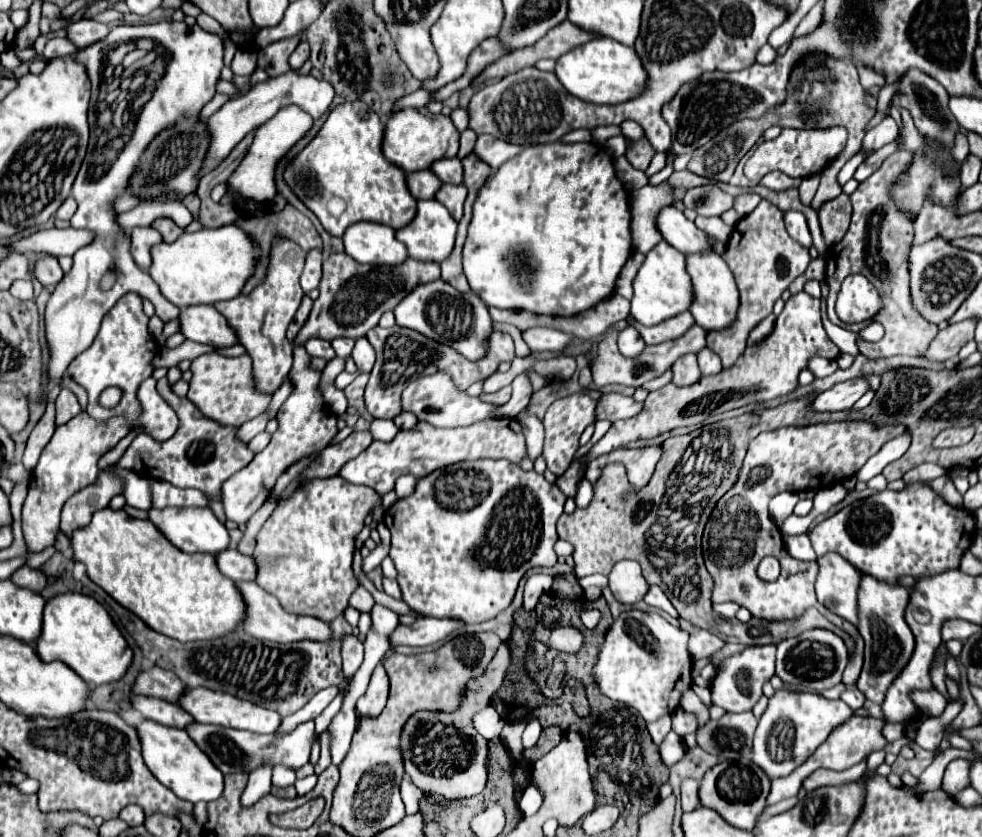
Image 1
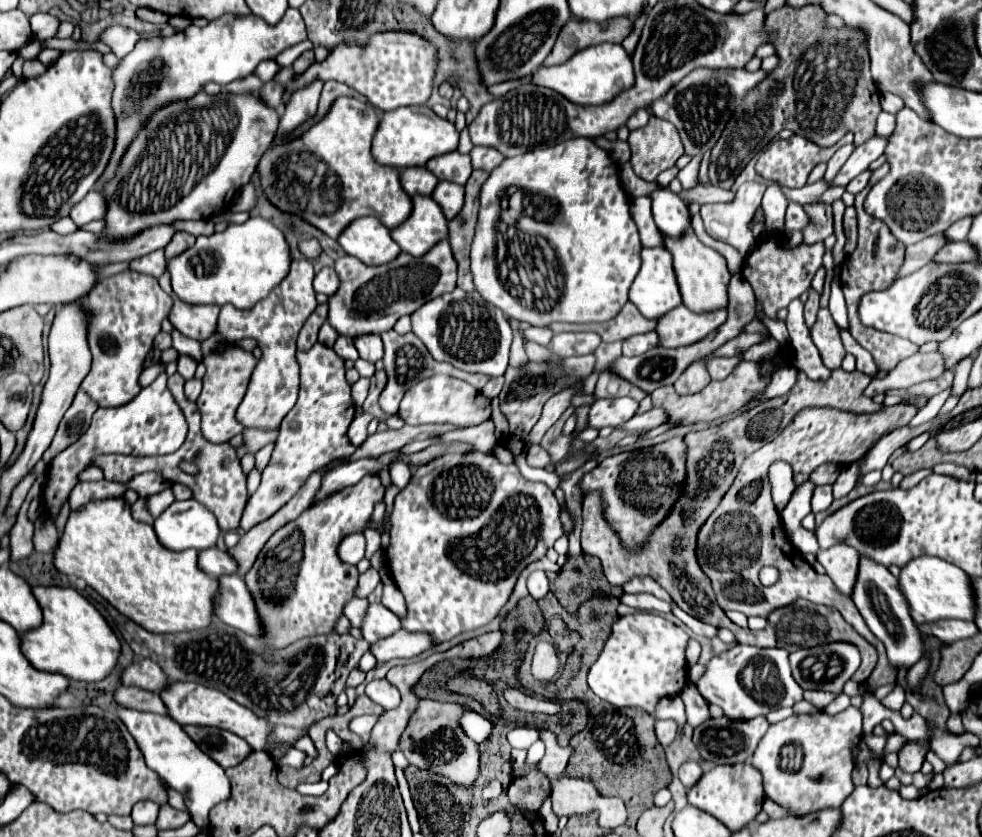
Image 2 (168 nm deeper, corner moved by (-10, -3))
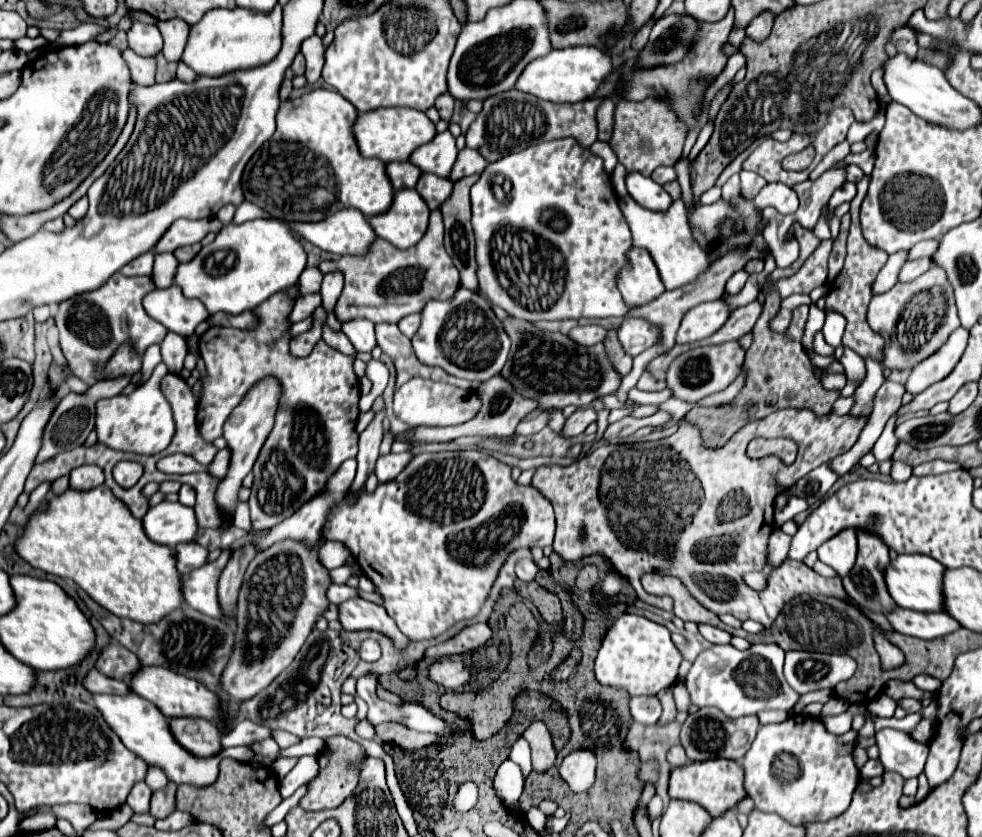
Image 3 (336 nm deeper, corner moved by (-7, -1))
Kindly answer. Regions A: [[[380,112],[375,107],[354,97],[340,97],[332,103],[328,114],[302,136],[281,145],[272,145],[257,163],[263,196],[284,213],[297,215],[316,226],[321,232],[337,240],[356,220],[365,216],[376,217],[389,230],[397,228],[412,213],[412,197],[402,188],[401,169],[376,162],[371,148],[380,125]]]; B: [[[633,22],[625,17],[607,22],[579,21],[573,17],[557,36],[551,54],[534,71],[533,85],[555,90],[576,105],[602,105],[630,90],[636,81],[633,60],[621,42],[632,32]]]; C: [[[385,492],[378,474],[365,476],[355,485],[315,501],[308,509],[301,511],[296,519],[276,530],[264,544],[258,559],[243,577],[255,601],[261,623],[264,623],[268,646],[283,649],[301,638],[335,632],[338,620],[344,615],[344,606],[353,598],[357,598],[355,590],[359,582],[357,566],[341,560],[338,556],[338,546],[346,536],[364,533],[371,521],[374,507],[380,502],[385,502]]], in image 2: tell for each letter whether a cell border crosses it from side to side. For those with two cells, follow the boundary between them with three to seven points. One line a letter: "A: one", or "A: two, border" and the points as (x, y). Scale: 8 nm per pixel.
A: one
B: two, border (620, 44), (605, 42), (589, 45), (579, 49), (561, 63), (541, 67)
C: one

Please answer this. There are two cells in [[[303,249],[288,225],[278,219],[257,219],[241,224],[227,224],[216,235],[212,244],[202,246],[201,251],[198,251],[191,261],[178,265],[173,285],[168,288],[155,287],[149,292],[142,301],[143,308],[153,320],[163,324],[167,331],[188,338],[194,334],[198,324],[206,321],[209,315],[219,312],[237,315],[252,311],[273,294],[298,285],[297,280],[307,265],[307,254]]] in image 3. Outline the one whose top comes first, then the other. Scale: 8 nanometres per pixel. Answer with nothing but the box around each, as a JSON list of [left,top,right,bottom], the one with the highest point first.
[[174,219,307,315],[142,284,209,338]]

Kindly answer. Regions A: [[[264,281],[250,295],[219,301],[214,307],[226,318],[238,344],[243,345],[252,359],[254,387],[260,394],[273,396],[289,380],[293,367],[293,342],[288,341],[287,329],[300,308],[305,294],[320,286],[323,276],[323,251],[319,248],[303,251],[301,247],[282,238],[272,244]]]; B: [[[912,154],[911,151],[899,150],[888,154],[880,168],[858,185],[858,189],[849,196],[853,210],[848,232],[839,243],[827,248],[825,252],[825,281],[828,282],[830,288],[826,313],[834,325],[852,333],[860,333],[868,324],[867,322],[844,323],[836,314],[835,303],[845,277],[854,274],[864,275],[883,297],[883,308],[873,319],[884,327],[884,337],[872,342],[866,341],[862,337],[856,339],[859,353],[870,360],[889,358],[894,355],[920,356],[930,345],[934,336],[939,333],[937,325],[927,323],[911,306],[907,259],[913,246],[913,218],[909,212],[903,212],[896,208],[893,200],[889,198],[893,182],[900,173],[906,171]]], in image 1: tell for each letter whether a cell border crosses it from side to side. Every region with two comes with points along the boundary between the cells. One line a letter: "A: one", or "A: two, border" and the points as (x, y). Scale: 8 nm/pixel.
A: two, border (307, 252), (299, 277), (301, 289), (305, 293)
B: one

